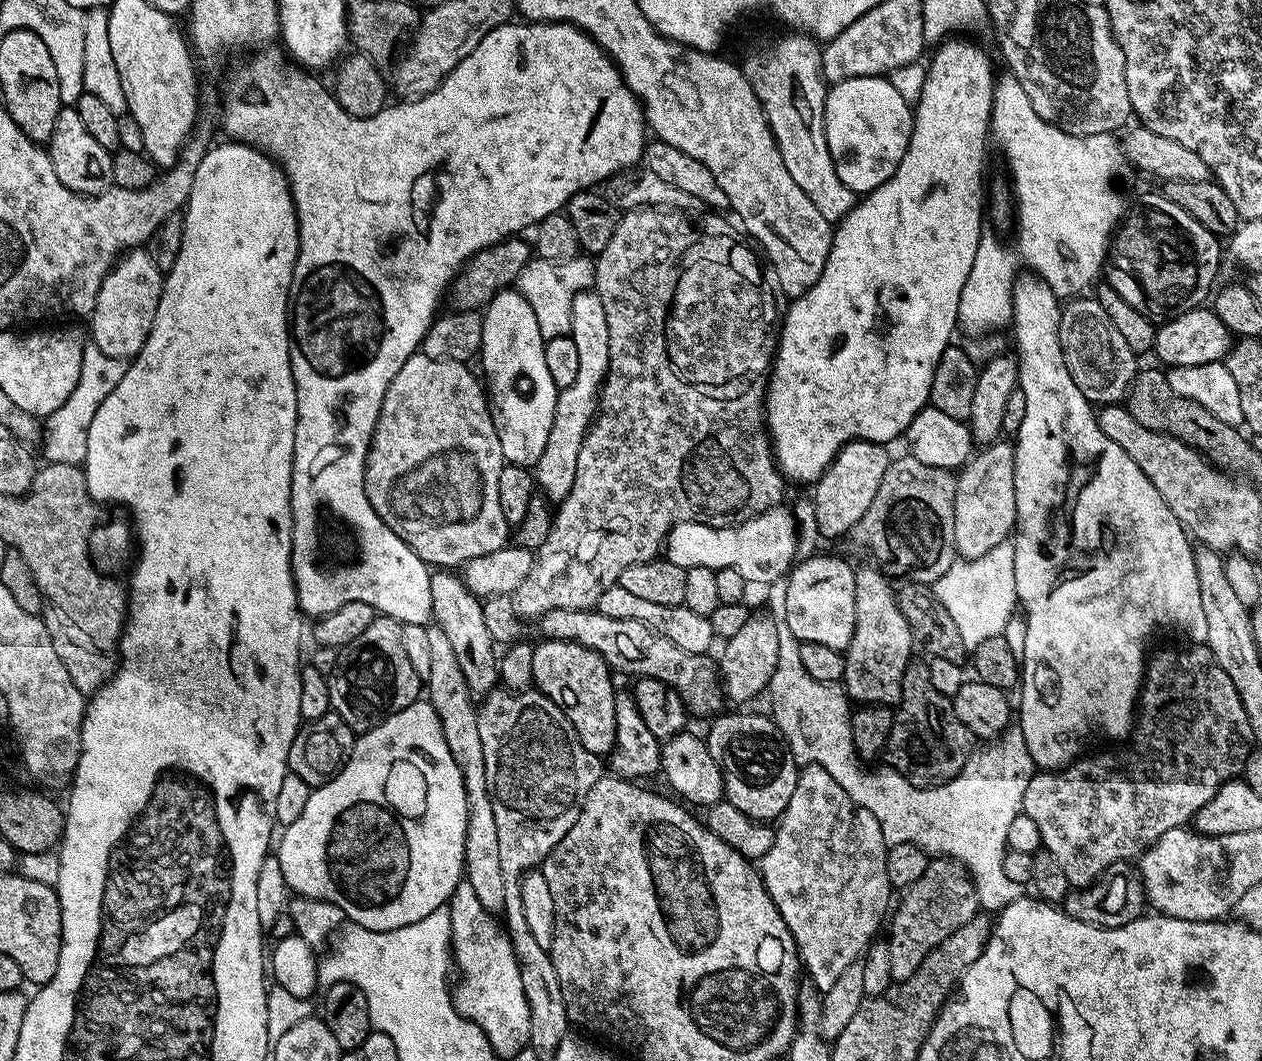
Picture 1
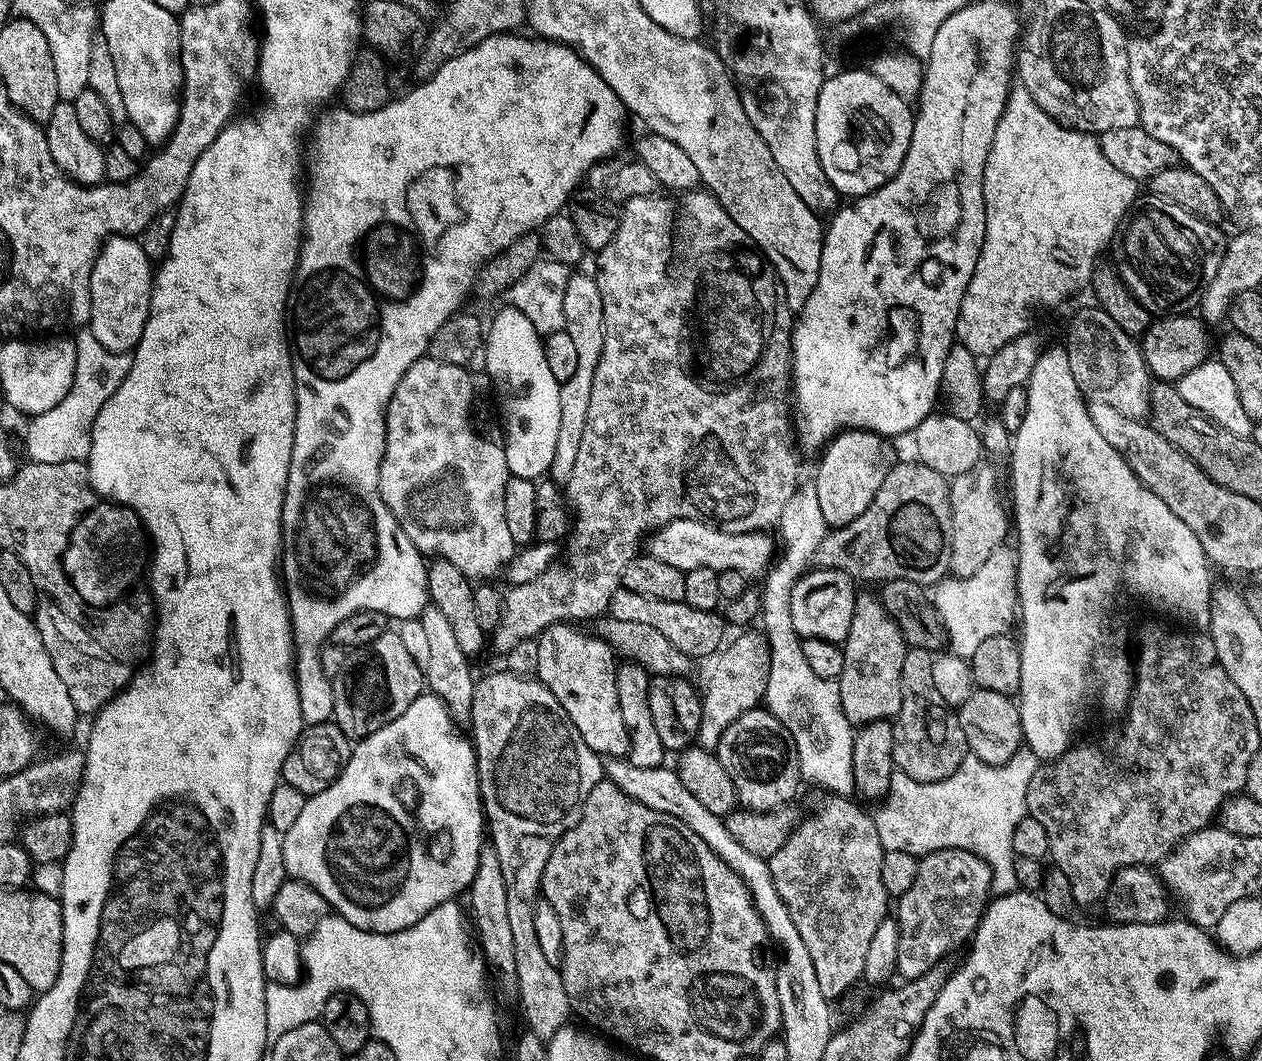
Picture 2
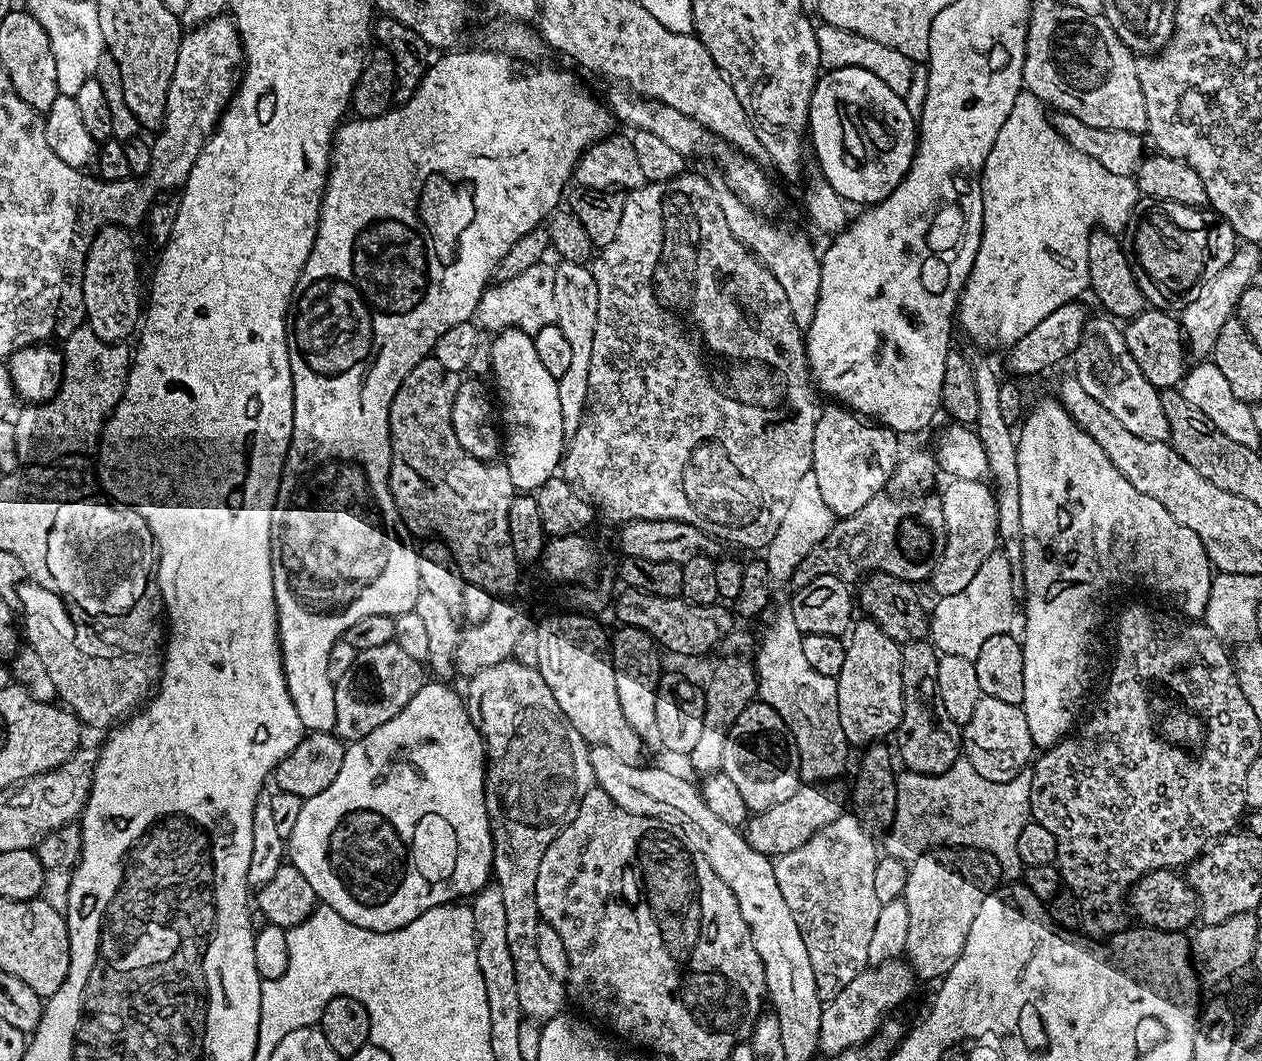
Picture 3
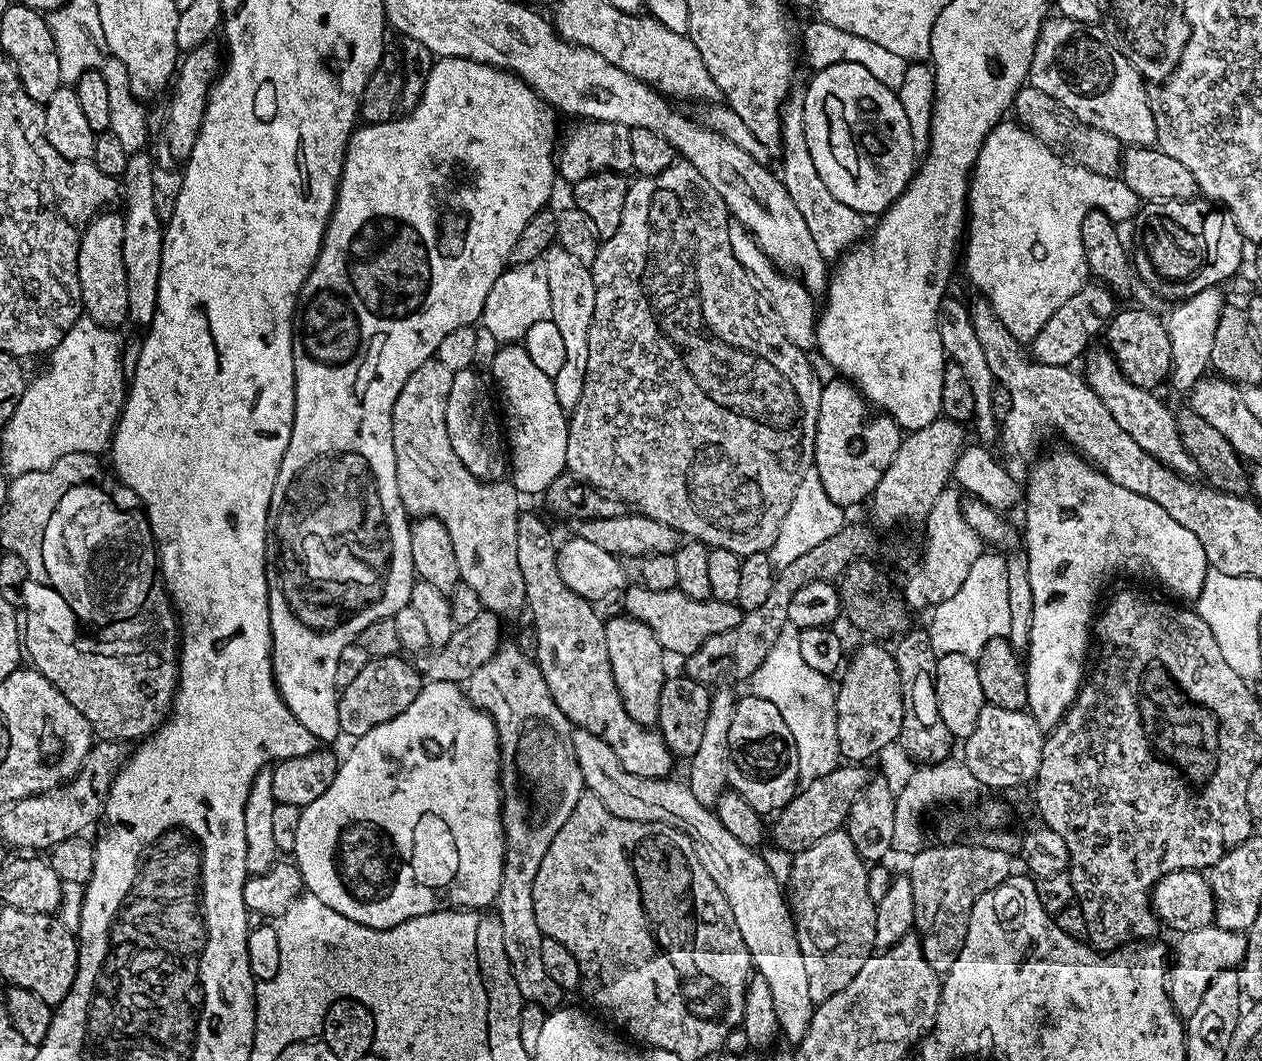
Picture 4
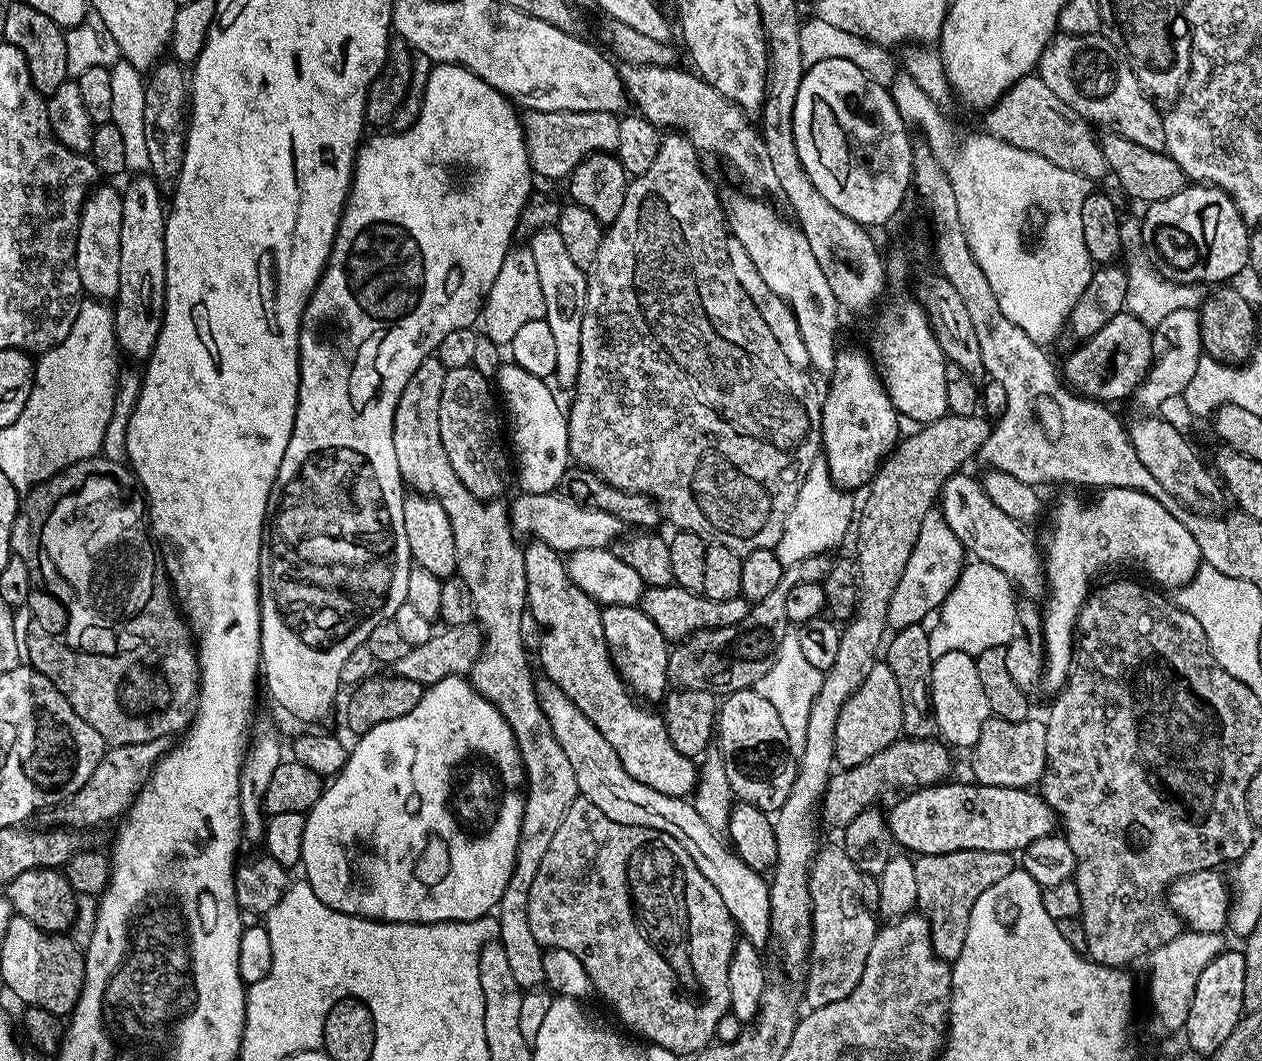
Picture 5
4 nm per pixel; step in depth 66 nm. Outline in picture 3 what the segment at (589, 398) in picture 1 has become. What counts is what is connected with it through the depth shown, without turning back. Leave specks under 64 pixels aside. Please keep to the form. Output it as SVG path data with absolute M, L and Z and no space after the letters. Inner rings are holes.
M569 260L557 263L554 274L554 306L556 323L570 342L572 360L558 380L558 403L562 405L562 430L571 438L582 422L584 407L588 401L588 379L590 378L590 350L594 350L594 326L598 326L598 286L588 264L575 264Z

